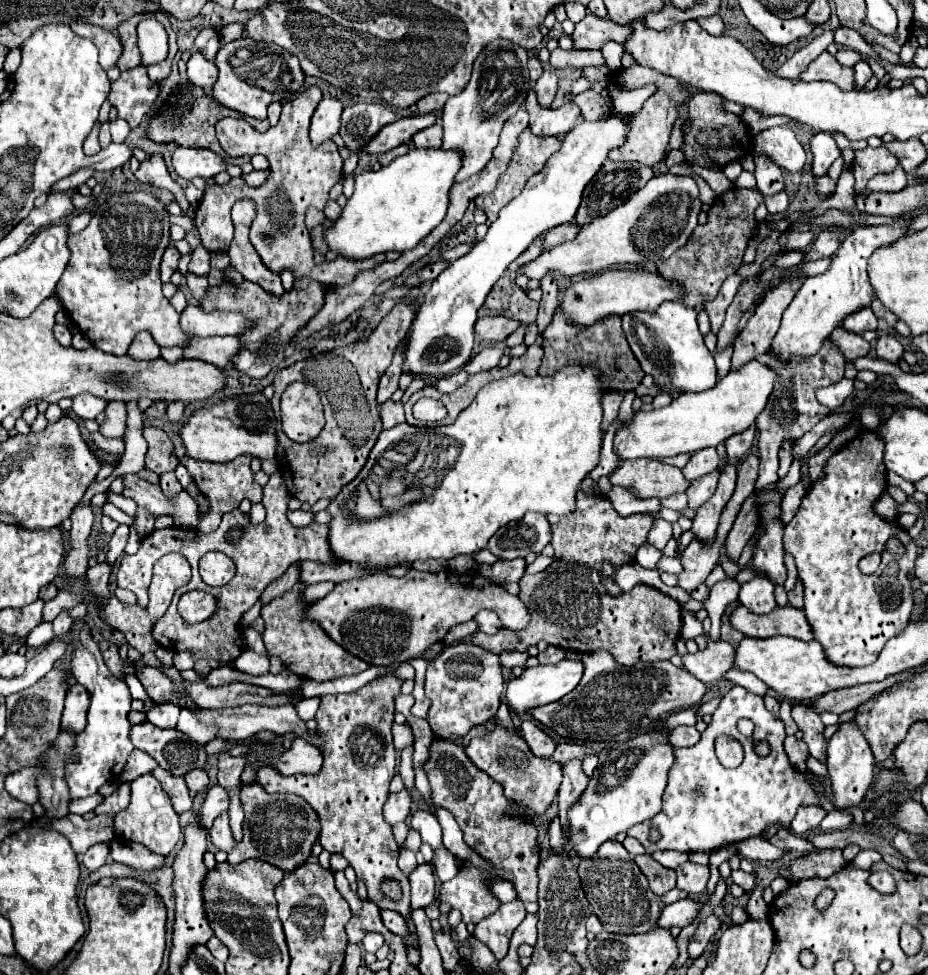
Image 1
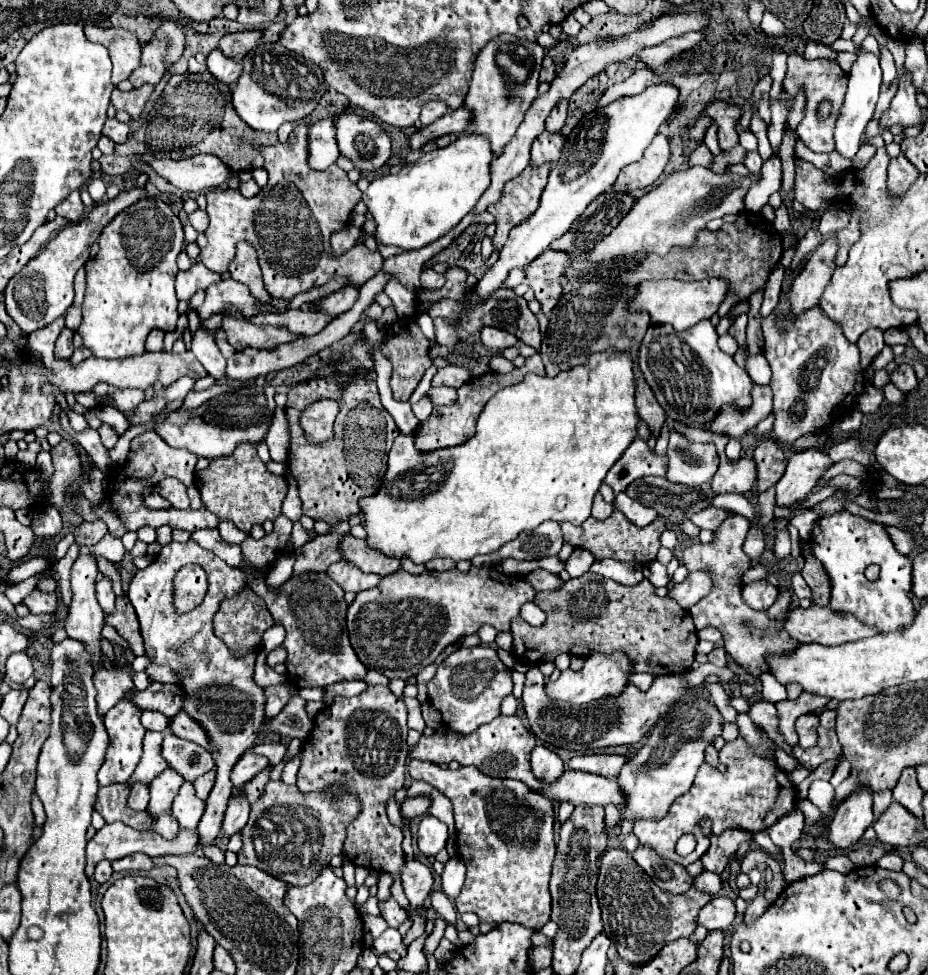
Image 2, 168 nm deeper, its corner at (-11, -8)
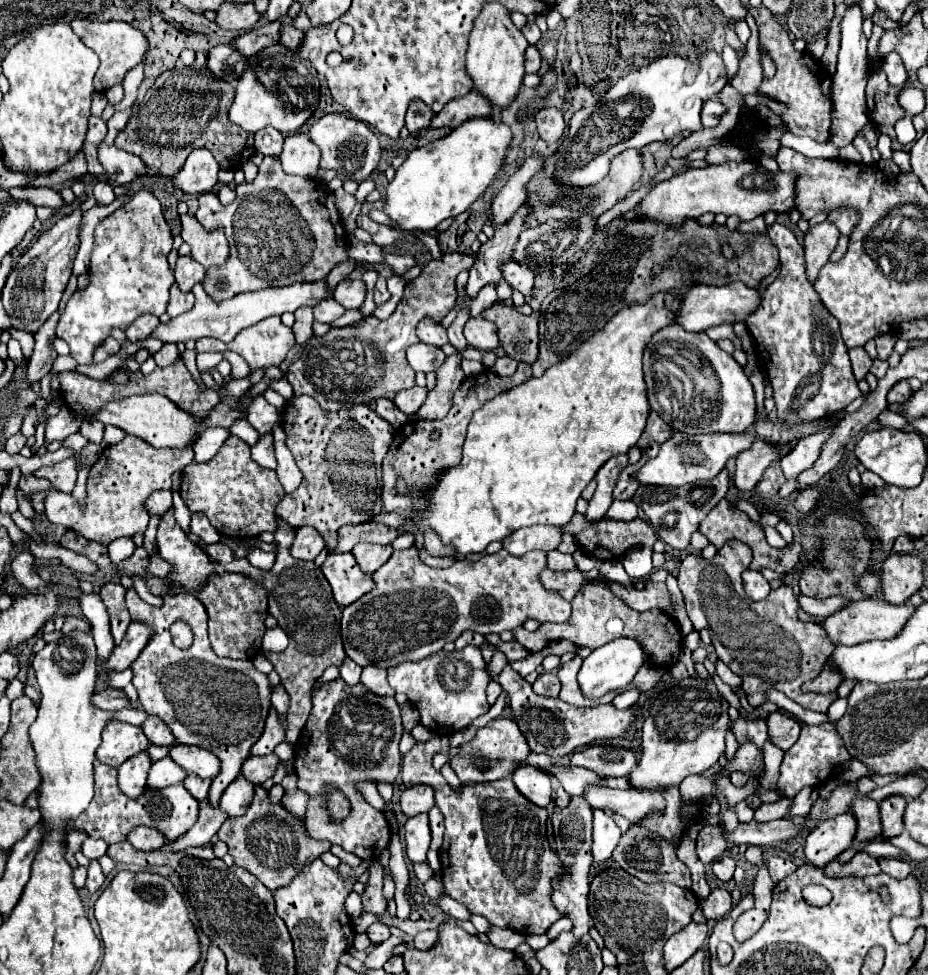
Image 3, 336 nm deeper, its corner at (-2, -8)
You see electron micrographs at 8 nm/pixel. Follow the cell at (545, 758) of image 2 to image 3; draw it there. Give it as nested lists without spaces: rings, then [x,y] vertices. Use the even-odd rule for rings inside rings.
[[[517,768],[513,772],[515,788],[533,804],[547,808],[551,804],[551,780],[537,768]]]

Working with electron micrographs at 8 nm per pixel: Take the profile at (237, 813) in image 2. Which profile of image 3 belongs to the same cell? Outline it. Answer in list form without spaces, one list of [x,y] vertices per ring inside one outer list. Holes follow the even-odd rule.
[[[239,774],[223,792],[219,804],[227,808],[229,816],[243,816],[243,812],[249,808],[255,794],[255,784],[247,780],[243,774]]]

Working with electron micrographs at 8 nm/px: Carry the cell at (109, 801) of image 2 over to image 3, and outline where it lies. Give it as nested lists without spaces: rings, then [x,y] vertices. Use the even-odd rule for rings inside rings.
[[[95,760],[93,776],[95,776],[95,796],[91,800],[91,806],[68,823],[70,829],[83,830],[91,838],[101,838],[107,844],[115,844],[115,842],[123,842],[131,828],[151,826],[159,830],[167,840],[177,840],[197,820],[199,802],[185,790],[183,784],[173,784],[163,790],[145,790],[143,796],[133,800],[119,790],[115,768],[109,768],[107,764]]]

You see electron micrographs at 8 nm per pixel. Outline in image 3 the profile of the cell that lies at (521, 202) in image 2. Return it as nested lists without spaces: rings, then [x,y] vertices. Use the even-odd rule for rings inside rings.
[[[521,210],[513,216],[513,220],[509,220],[507,224],[503,224],[503,228],[495,230],[495,236],[489,238],[479,254],[475,256],[475,268],[469,270],[469,280],[465,286],[467,298],[475,298],[477,292],[487,286],[487,284],[499,284],[501,282],[501,272],[499,272],[499,264],[511,260],[511,248],[515,246],[515,240],[519,236],[519,232],[525,228],[525,220],[527,220],[527,210]]]

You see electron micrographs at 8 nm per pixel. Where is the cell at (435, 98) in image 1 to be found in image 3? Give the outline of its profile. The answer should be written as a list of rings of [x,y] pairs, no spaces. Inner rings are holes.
[[[413,98],[409,102],[409,110],[407,110],[407,130],[411,134],[417,134],[421,130],[427,130],[429,124],[431,124],[431,118],[433,118],[433,112],[431,112],[431,108],[427,108],[427,104],[423,104],[417,98]]]

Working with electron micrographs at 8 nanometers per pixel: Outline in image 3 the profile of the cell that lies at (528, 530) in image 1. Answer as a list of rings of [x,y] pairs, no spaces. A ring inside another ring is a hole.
[[[537,524],[537,526],[521,528],[509,534],[503,540],[503,548],[513,556],[523,556],[529,550],[549,552],[549,550],[557,550],[557,546],[561,544],[561,536],[563,536],[561,528]]]

